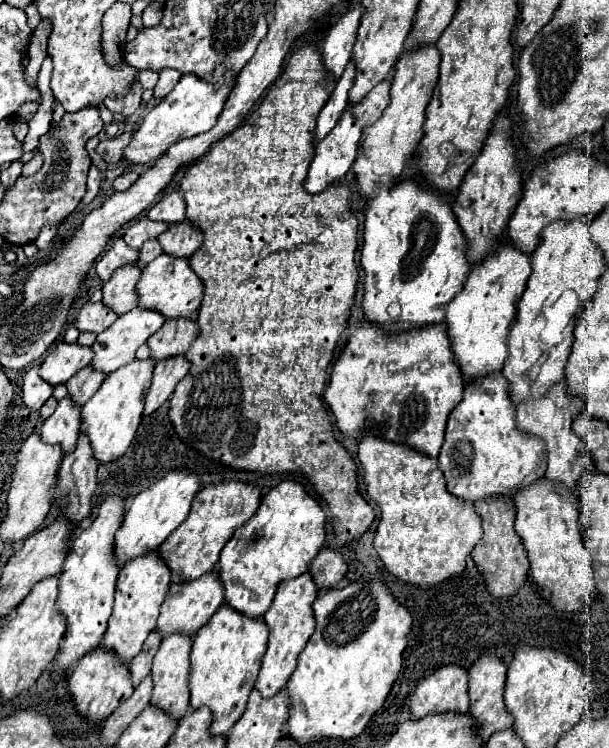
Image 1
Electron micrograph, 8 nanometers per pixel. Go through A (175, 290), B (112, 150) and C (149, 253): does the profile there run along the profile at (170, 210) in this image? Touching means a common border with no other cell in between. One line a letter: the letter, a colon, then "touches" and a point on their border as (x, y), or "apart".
A: apart
B: apart
C: apart

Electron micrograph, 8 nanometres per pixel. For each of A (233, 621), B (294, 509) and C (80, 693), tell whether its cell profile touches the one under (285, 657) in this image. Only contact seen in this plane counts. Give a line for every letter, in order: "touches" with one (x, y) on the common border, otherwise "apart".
A: touches (264, 652)
B: touches (277, 587)
C: apart

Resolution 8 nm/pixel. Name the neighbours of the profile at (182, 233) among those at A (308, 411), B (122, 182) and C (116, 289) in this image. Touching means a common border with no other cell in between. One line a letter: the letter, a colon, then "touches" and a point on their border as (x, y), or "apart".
A: touches (200, 229)
B: apart
C: apart

